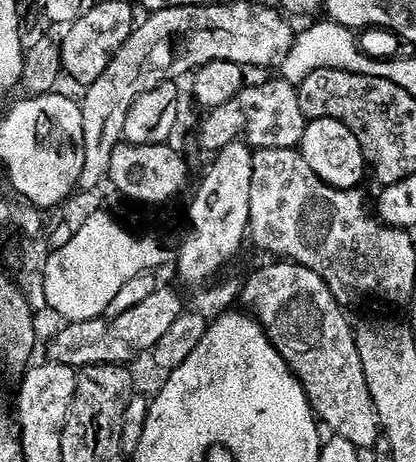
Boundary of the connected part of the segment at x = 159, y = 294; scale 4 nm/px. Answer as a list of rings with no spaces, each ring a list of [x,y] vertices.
[[[164,285],[157,286],[146,301],[134,305],[134,309],[126,309],[113,314],[113,319],[101,317],[80,322],[69,322],[56,336],[47,340],[47,358],[58,365],[81,368],[94,365],[131,364],[137,355],[151,352],[152,348],[162,341],[162,336],[174,326],[174,321],[182,313],[180,295]]]

